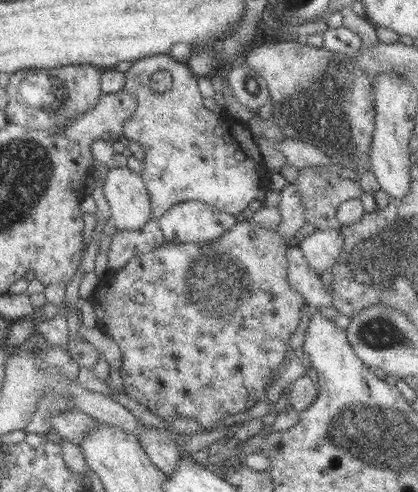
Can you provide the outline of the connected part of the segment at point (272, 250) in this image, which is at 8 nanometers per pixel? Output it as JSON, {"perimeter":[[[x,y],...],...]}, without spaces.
{"perimeter":[[[251,219],[236,222],[218,240],[209,243],[172,243],[165,241],[161,246],[135,255],[123,268],[113,272],[113,276],[105,278],[105,284],[99,291],[97,302],[100,310],[96,311],[96,319],[99,328],[113,336],[121,348],[124,361],[119,369],[124,384],[124,393],[135,398],[141,406],[159,416],[163,420],[167,418],[189,418],[195,420],[204,433],[215,429],[222,429],[222,420],[235,414],[249,411],[256,402],[265,398],[269,388],[269,378],[279,366],[283,364],[287,354],[289,338],[297,330],[301,317],[308,308],[300,292],[293,290],[288,281],[288,258],[287,249],[290,245],[287,240],[280,236],[276,229],[264,227]]]}

